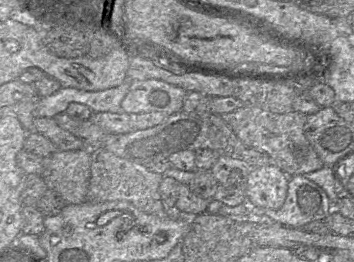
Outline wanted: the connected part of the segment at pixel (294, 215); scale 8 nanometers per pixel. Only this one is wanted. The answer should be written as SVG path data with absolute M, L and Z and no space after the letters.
M294 175L294 176L289 177L286 199L285 199L285 202L284 202L284 204L282 205L281 208L279 208L277 210L249 208L249 218L238 218L238 219L270 219L273 222L277 222L277 223L280 223L284 226L289 226L291 228L302 228L304 225L306 225L307 223L309 223L311 221L325 220L325 218L331 213L332 210L333 210L333 203L331 203L331 201L328 198L326 192L319 185L317 185L316 183L310 181L309 179L307 179L303 175Z

